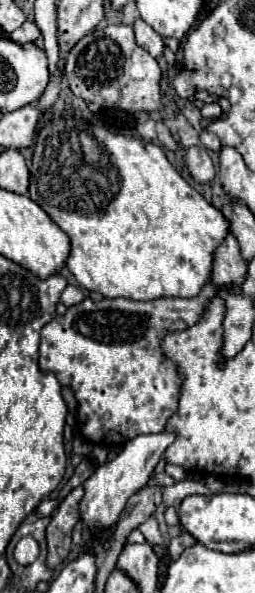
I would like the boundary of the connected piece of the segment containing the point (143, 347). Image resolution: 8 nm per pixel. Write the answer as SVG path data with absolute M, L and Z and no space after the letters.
M207 284L199 296L195 298L157 298L151 302L135 302L135 300L127 300L127 298L113 298L113 300L101 300L101 302L93 302L91 298L85 298L83 302L69 306L67 312L63 316L55 316L47 326L43 326L41 330L41 344L39 344L39 368L43 372L53 372L59 382L63 386L69 386L77 398L77 422L81 428L81 434L93 442L93 444L101 444L101 446L111 446L111 444L127 444L131 438L139 436L139 434L149 434L149 432L163 432L165 430L165 422L167 418L171 418L177 410L179 404L179 384L181 384L181 376L177 374L177 366L163 356L161 352L161 340L165 334L169 332L177 332L177 330L185 330L187 326L193 326L195 322L199 322L209 298L215 294L217 290L213 288L213 284Z

